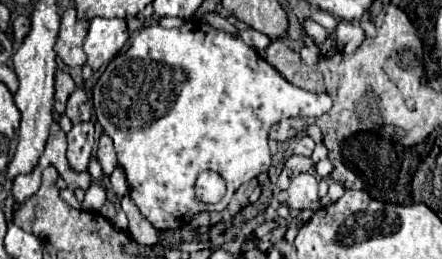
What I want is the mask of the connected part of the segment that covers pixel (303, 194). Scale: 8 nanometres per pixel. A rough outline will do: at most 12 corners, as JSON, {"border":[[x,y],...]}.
{"border":[[293,177],[287,205],[293,211],[317,211],[317,177]]}

